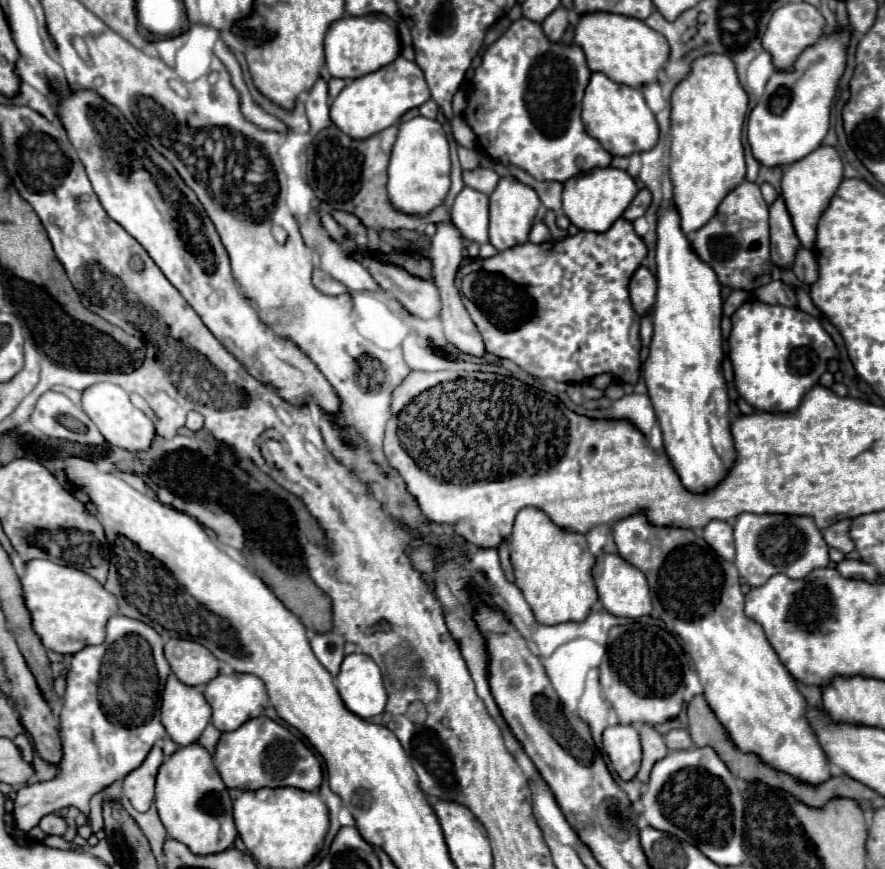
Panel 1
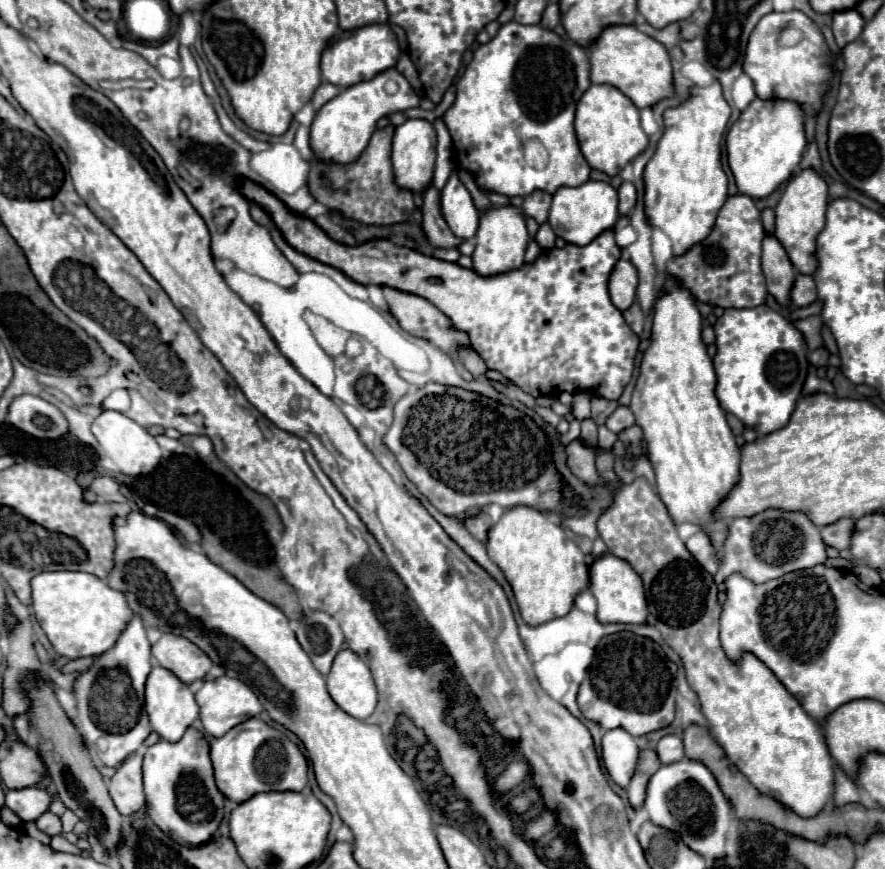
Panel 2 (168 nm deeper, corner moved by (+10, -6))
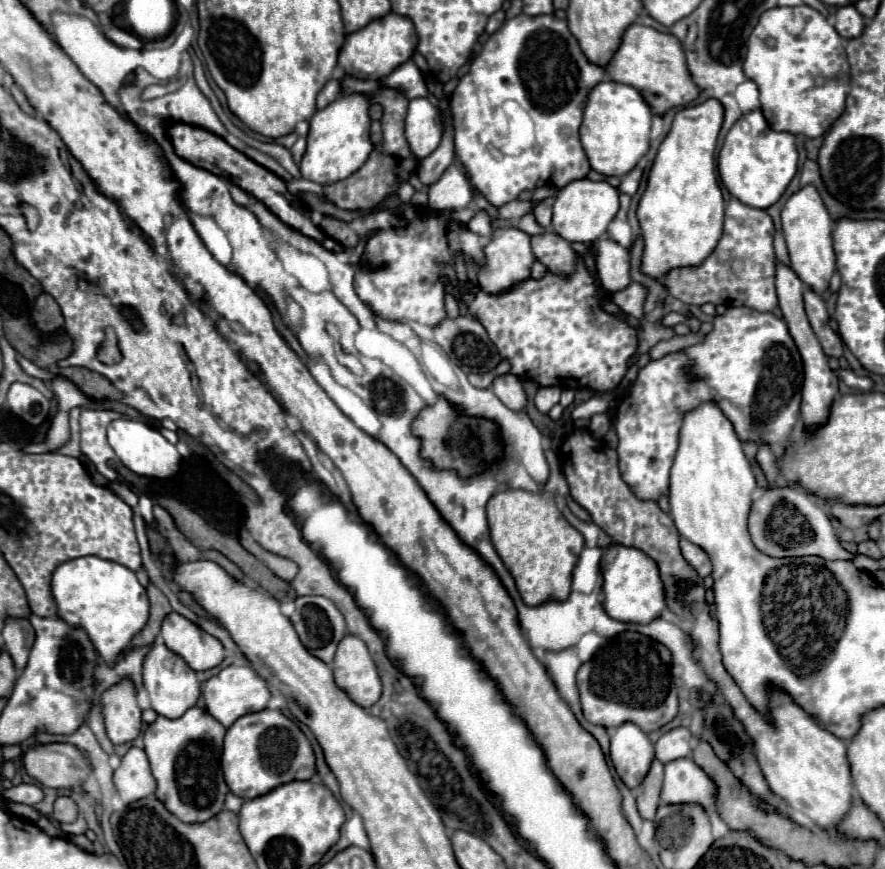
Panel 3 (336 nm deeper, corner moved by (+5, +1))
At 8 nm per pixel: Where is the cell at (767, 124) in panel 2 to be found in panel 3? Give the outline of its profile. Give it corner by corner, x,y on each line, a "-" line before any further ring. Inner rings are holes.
755,109
741,115
727,133
725,143
719,151
719,175
733,197
743,201
745,205
767,209
783,195
783,191
791,183
797,171
797,161
799,153
795,135
771,129
763,111

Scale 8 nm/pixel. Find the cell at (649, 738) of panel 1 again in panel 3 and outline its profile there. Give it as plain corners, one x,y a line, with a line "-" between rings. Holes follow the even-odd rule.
653,759
651,769
643,783
635,789
637,793
637,809
643,819
653,819
655,811
659,807
659,791
663,783
663,763
659,759

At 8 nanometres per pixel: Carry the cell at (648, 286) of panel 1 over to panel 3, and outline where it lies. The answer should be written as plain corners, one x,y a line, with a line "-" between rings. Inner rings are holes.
597,239
591,247
603,289
609,293
623,291
631,283
629,251
611,239

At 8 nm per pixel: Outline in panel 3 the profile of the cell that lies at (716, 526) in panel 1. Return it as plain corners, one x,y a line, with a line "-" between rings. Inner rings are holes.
683,537
681,539
681,551
683,551
683,557
697,569
697,573
701,573
701,577
707,577
713,571
709,555
699,545
695,545

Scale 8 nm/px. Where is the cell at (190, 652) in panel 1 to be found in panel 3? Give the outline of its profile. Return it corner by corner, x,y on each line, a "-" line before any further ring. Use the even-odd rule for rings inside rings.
169,613
165,617
161,637
165,645
177,653
193,671
213,669
225,659
221,641
179,613

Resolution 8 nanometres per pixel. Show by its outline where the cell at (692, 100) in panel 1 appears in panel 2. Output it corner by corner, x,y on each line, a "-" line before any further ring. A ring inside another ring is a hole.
718,82
704,88
692,88
690,98
684,104
664,112
664,134
658,142
654,156
644,168
644,212
648,224
652,228
660,228
672,240
674,256
682,256
684,252
688,252
688,248
692,248
692,244
698,244
700,240
704,240
704,236
708,236
708,232
712,232
712,224
718,216
718,210
726,202
728,178
720,164
720,140
726,130
728,118
730,106
724,100

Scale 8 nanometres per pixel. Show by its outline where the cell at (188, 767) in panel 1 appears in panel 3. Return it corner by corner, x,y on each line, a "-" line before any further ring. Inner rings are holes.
193,707
179,719
167,719
159,715
143,735
145,753
157,781
155,795
159,801
163,801
165,809
183,823
205,823
225,805
225,795
229,789
223,781
217,755
217,751
223,747
225,731
227,729
217,725
217,721
213,721
205,709

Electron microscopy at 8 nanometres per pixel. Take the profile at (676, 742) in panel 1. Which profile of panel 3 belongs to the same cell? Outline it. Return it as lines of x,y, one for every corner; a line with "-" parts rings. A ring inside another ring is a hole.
675,727
661,735
661,739
655,743
655,753
659,761
669,763
681,757
689,757
691,745
693,745
691,731
687,727

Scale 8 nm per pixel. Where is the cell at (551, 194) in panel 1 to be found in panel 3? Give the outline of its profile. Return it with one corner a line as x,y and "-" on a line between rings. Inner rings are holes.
545,197
543,201
539,201
533,209
533,215
537,219
539,225
549,227
551,225
551,211
553,211
553,197

